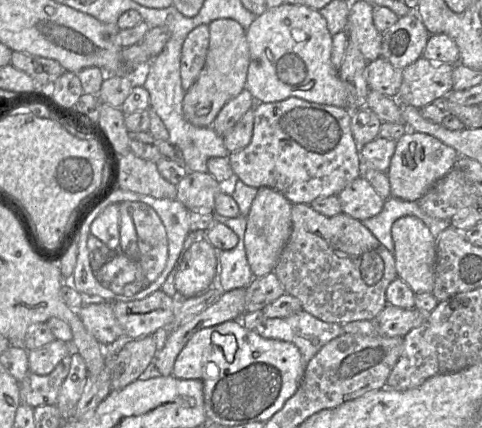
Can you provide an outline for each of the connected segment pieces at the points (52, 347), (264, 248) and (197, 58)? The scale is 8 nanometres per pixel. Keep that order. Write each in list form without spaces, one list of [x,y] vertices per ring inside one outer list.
[[[55,339],[39,349],[28,351],[29,371],[40,376],[48,375],[65,356],[71,356],[71,350],[72,341],[66,343]]]
[[[259,188],[246,216],[244,236],[248,264],[254,277],[262,277],[273,272],[283,248],[289,240],[292,230],[292,203],[280,192],[268,188]]]
[[[201,24],[187,35],[181,49],[181,85],[187,91],[197,80],[204,67],[209,47],[208,25]]]

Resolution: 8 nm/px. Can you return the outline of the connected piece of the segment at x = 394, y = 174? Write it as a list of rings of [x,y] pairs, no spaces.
[[[407,130],[396,141],[386,175],[390,182],[391,197],[405,201],[418,201],[440,178],[456,164],[458,153],[431,135]]]

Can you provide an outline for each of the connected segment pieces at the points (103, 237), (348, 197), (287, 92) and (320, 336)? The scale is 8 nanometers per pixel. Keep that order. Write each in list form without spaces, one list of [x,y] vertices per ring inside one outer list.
[[[111,204],[93,221],[91,234],[116,253],[119,251],[120,240],[123,239],[122,229],[119,204]]]
[[[361,176],[354,179],[337,196],[342,212],[359,221],[379,214],[385,203],[373,186]]]
[[[283,2],[256,16],[246,30],[246,40],[249,46],[246,88],[256,103],[297,97],[348,109],[346,88],[331,62],[333,36],[318,10]]]
[[[304,310],[286,318],[266,318],[255,331],[262,338],[294,344],[305,365],[324,345],[346,334],[342,325],[322,321]]]

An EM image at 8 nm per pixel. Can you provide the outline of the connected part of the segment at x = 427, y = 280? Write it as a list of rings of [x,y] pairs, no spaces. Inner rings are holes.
[[[405,216],[397,219],[391,229],[394,243],[394,257],[397,276],[412,289],[415,294],[432,293],[434,288],[435,243],[430,230],[417,217]]]

